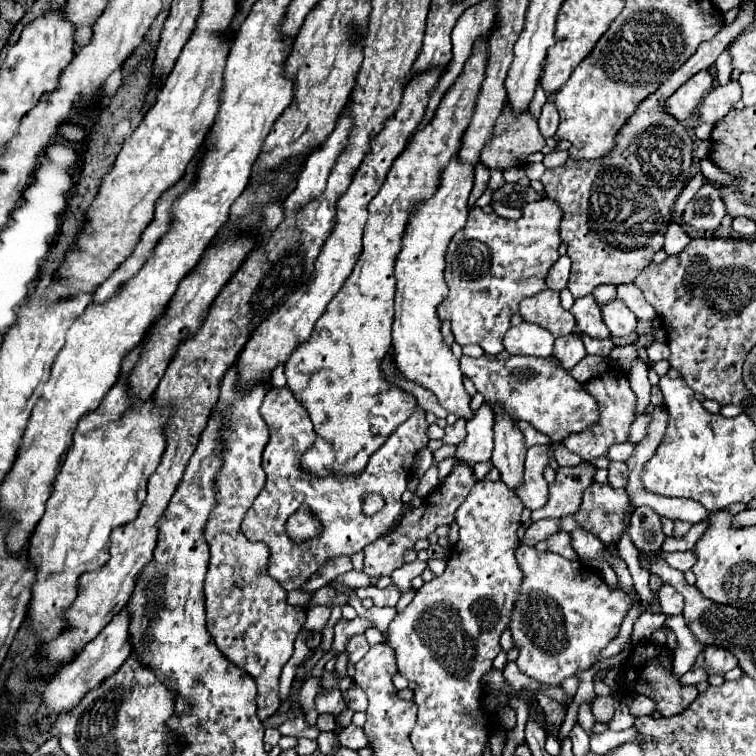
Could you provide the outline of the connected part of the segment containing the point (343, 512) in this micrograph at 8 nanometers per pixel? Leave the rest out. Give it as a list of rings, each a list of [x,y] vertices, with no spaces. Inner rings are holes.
[[[271,388],[261,404],[261,416],[269,428],[269,442],[263,450],[263,470],[267,474],[263,490],[253,500],[251,508],[245,512],[241,522],[241,532],[251,542],[265,542],[269,546],[269,564],[267,574],[277,580],[287,592],[301,590],[301,586],[331,558],[353,556],[361,552],[367,544],[385,534],[401,516],[403,502],[401,494],[407,490],[407,480],[413,470],[413,458],[417,452],[427,448],[427,420],[425,410],[417,404],[415,412],[405,420],[389,440],[369,458],[365,472],[357,476],[313,476],[309,470],[301,468],[301,456],[315,440],[313,424],[303,404],[293,396],[293,392],[283,388]],[[375,492],[381,494],[387,502],[385,510],[373,516],[365,516],[359,508],[363,494]],[[307,504],[311,512],[321,520],[323,532],[317,542],[293,544],[285,534],[287,518],[301,506]]]

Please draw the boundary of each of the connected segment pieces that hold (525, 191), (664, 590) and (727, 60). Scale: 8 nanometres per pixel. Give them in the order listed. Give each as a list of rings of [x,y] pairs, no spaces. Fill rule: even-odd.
[[[503,184],[501,188],[497,188],[493,192],[493,202],[499,202],[503,206],[513,206],[513,208],[523,208],[525,204],[533,202],[533,200],[541,200],[545,198],[545,194],[537,194],[531,186],[523,188],[519,184]]]
[[[663,584],[661,590],[657,592],[657,598],[659,598],[663,614],[681,614],[683,612],[685,602],[683,602],[683,596],[675,588],[669,588],[667,584]]]
[[[728,48],[716,60],[717,80],[721,86],[727,84],[731,80],[733,71],[731,57],[728,53]]]

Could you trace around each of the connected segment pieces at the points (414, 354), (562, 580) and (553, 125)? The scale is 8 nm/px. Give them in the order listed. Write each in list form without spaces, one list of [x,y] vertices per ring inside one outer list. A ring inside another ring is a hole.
[[[457,156],[449,162],[449,168],[441,174],[441,186],[435,192],[433,200],[415,204],[415,212],[409,220],[407,232],[403,236],[403,248],[397,256],[395,278],[395,320],[393,320],[393,348],[395,362],[405,374],[405,378],[421,384],[431,390],[439,404],[457,414],[463,420],[473,416],[467,396],[463,388],[463,374],[459,370],[459,360],[453,356],[449,346],[443,344],[443,336],[439,332],[441,322],[437,318],[437,304],[447,296],[449,288],[443,280],[445,270],[445,252],[451,238],[465,226],[467,222],[467,198],[473,188],[473,166],[459,164]]]
[[[519,546],[515,556],[525,574],[521,594],[515,602],[513,618],[509,624],[515,646],[519,648],[517,666],[521,672],[543,686],[559,686],[565,678],[589,670],[597,662],[601,650],[617,636],[619,626],[633,602],[633,596],[625,594],[621,588],[609,590],[603,578],[591,572],[589,566],[565,560],[563,556],[557,556],[553,552],[539,552],[533,546]]]
[[[545,102],[543,112],[541,112],[541,118],[539,118],[539,130],[541,130],[541,134],[545,138],[551,138],[551,136],[555,136],[557,126],[559,126],[557,106],[555,106],[555,102]]]

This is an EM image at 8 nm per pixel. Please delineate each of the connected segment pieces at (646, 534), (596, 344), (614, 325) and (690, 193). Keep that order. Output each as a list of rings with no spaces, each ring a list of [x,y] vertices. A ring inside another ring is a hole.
[[[639,506],[631,514],[631,528],[629,536],[637,550],[641,552],[659,552],[663,544],[663,530],[659,522],[659,514],[647,506]]]
[[[581,333],[583,342],[585,342],[585,348],[589,354],[599,354],[599,356],[609,356],[609,352],[615,348],[615,342],[609,338],[609,340],[593,340],[593,338]]]
[[[613,300],[601,308],[601,314],[603,314],[603,320],[605,320],[611,336],[623,338],[623,336],[635,334],[637,318],[633,316],[633,312],[629,312],[625,302]]]
[[[698,172],[687,184],[687,186],[682,190],[681,194],[678,196],[674,204],[674,216],[673,220],[676,220],[678,216],[681,216],[685,210],[686,205],[698,192],[699,188],[703,186],[704,175],[702,172]]]

